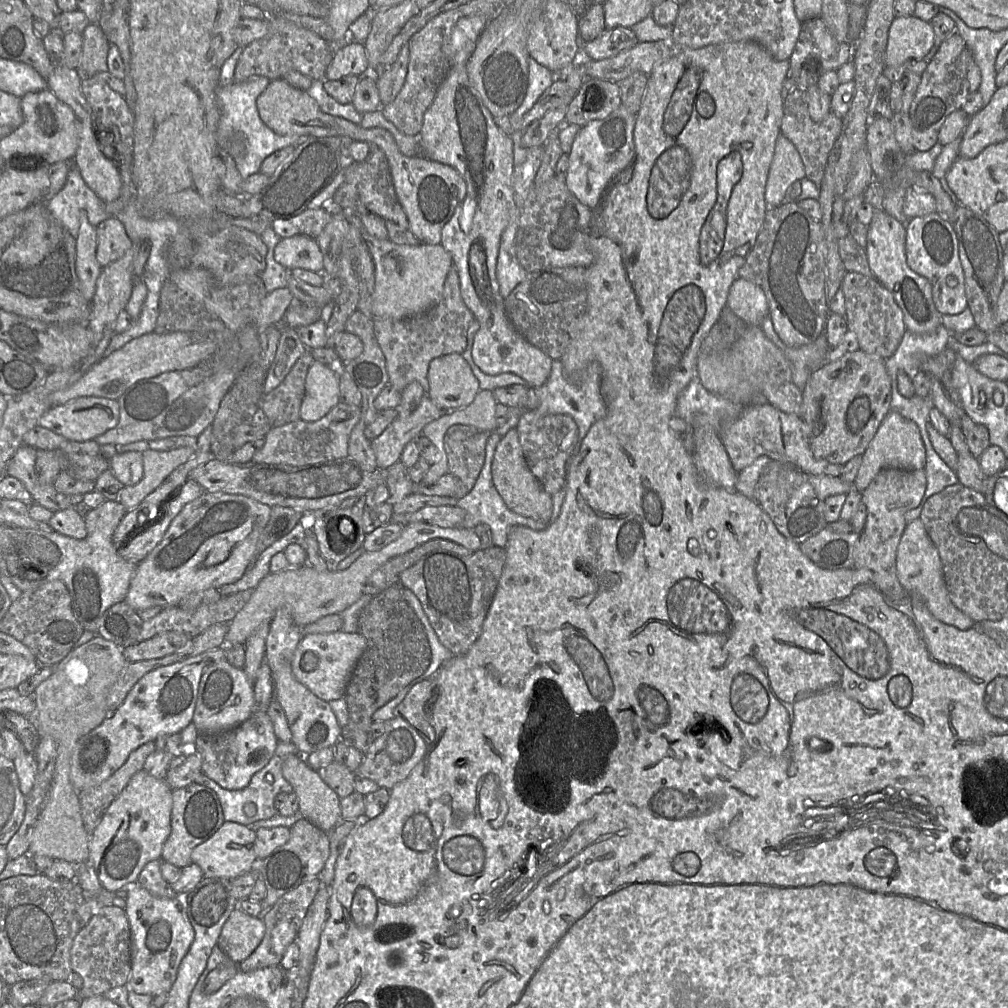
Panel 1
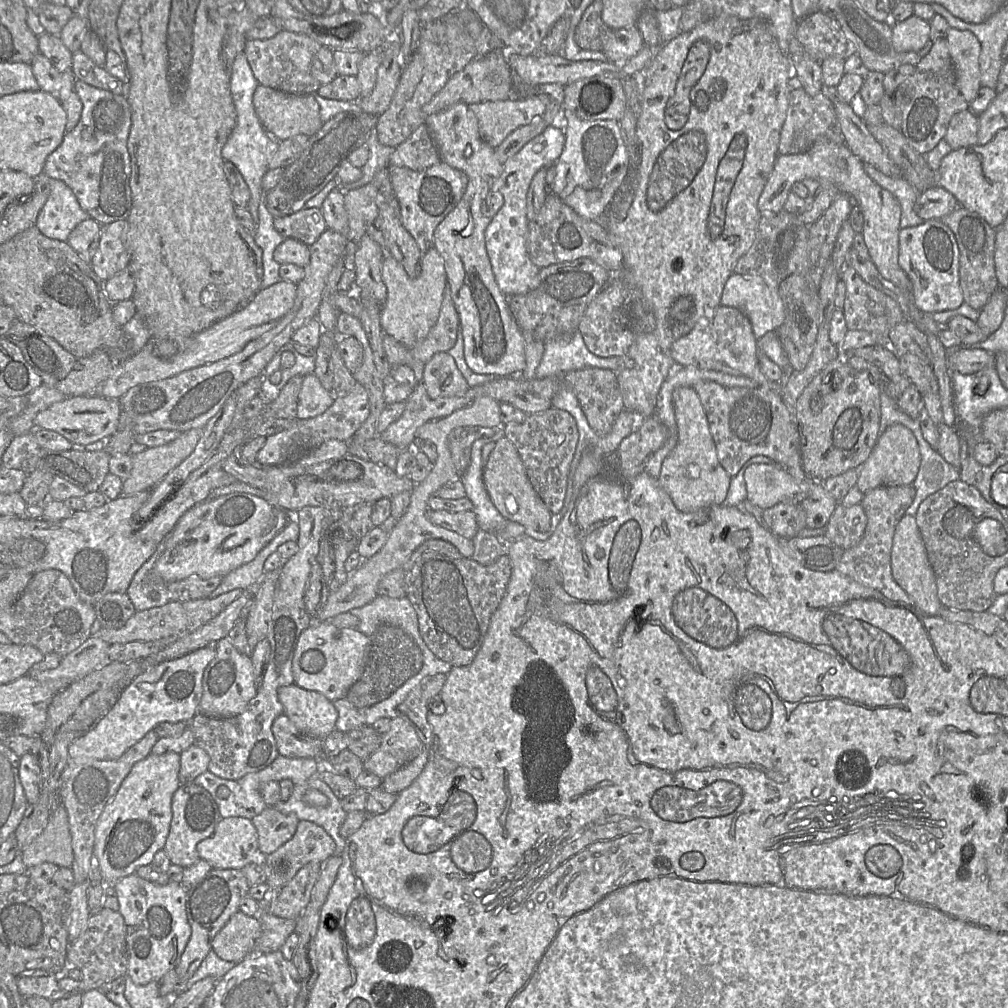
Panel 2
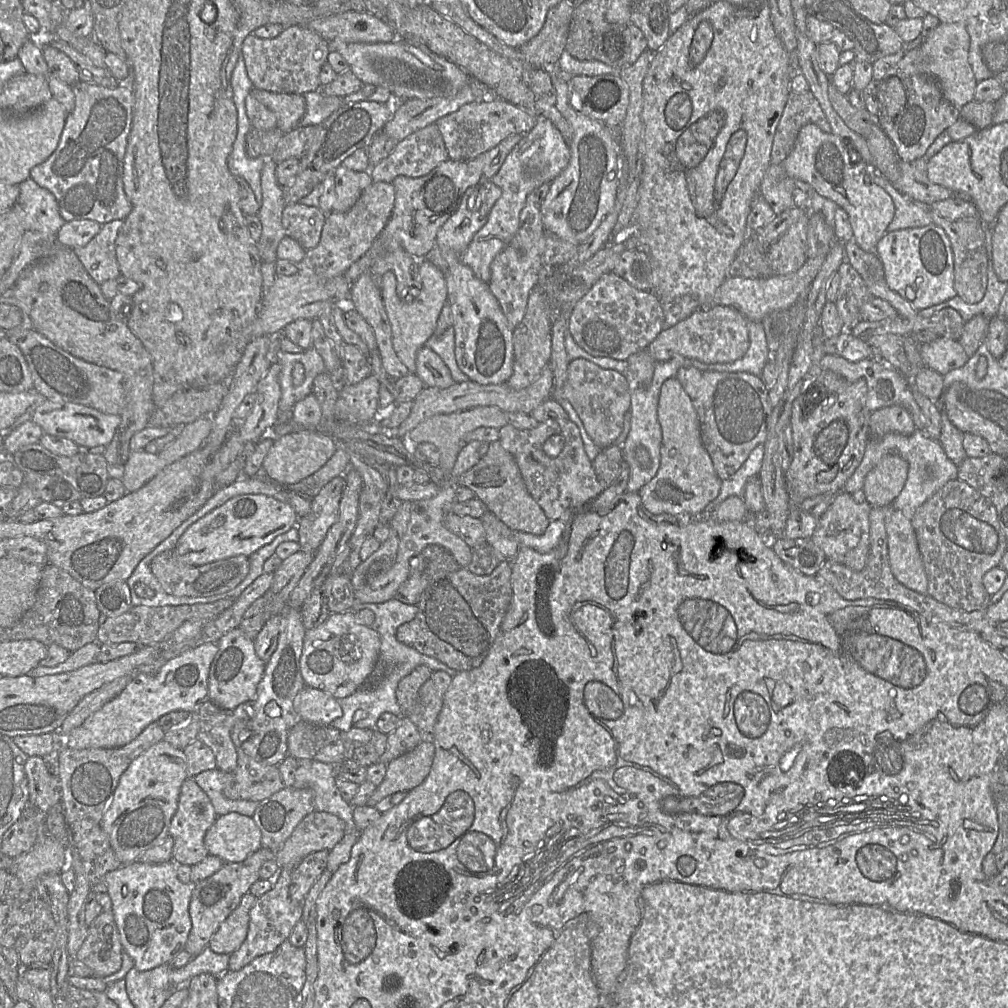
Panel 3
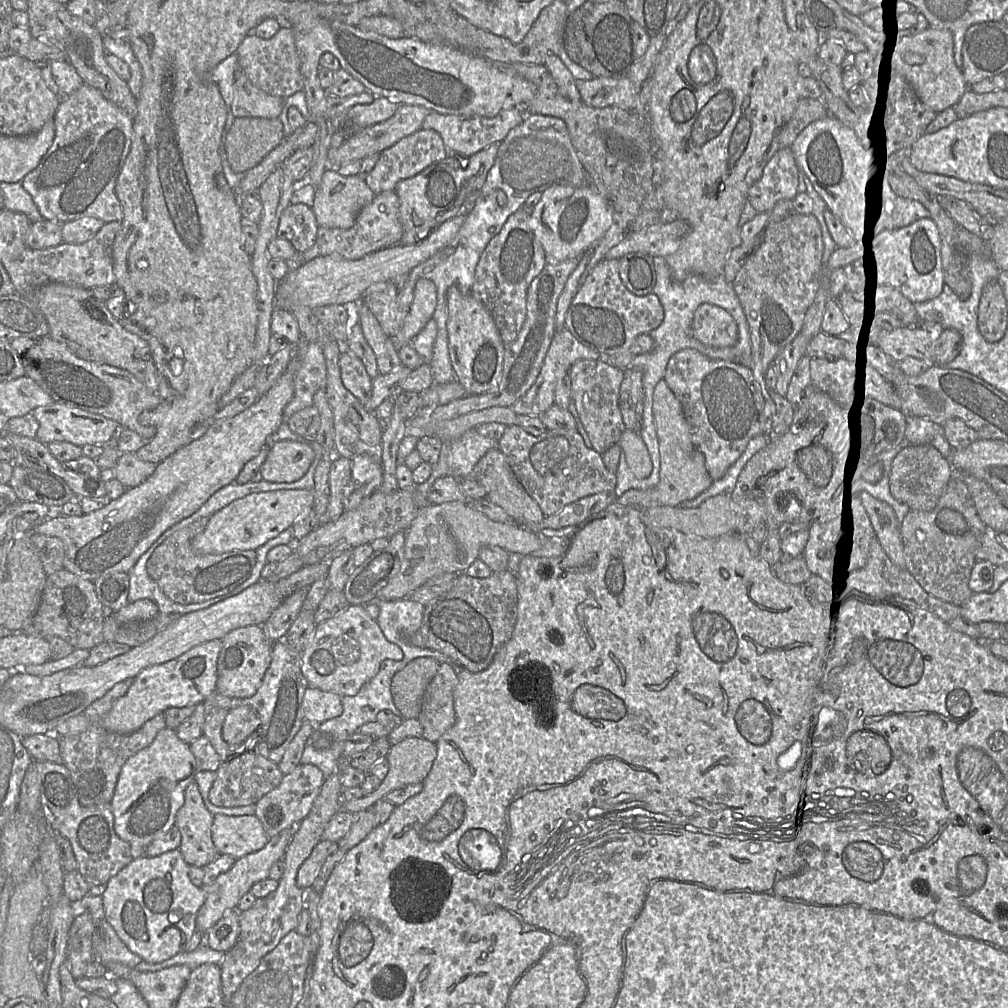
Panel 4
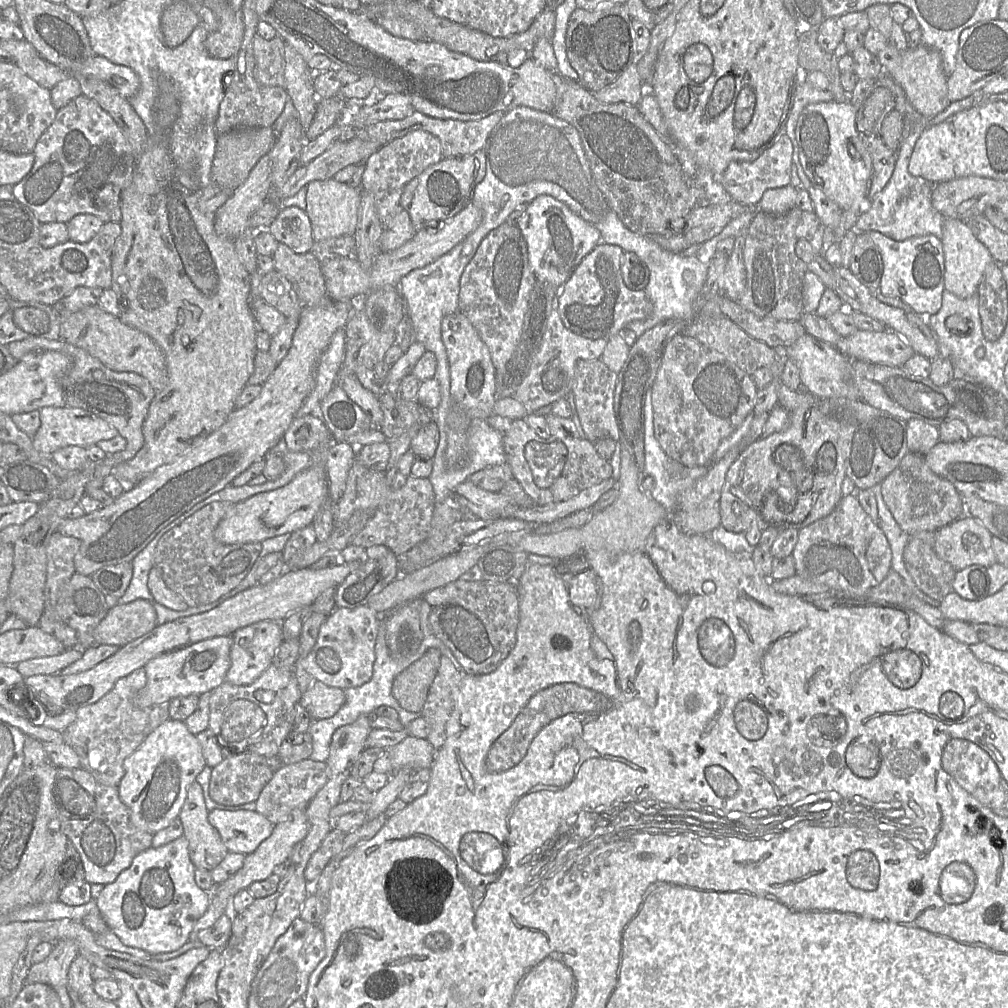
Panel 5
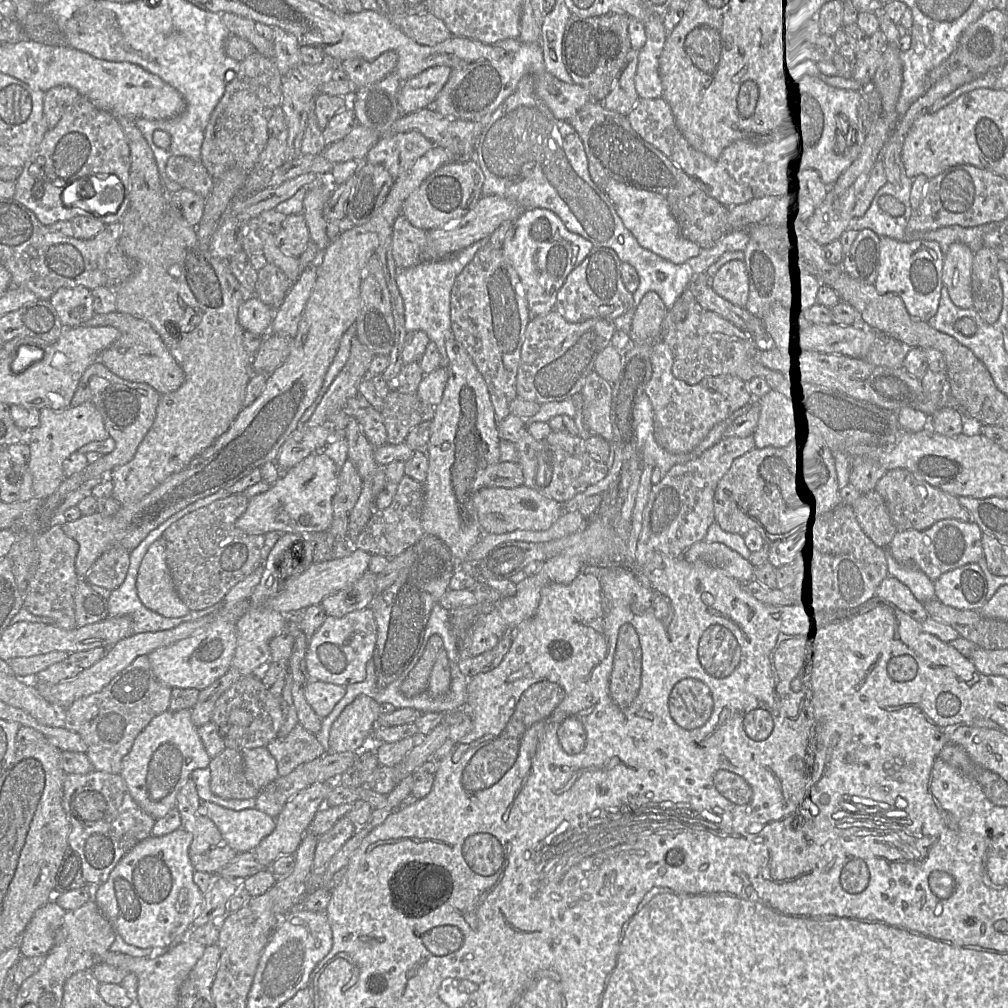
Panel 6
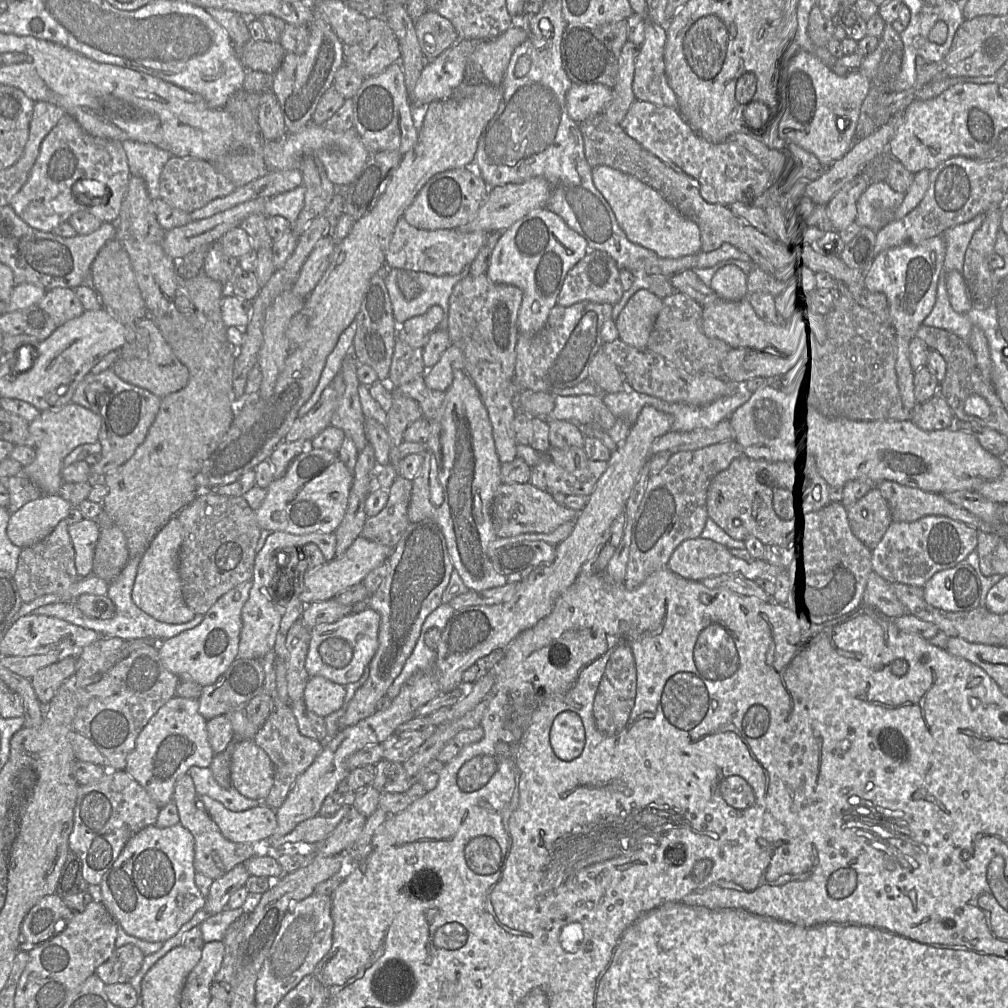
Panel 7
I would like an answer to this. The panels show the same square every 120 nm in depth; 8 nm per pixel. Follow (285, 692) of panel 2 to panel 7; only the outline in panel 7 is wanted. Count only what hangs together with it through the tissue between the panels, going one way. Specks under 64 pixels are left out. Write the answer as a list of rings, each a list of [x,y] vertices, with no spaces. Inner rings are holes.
[[[322,676],[310,677],[304,689],[307,708],[323,718],[342,707],[345,695],[345,685]]]

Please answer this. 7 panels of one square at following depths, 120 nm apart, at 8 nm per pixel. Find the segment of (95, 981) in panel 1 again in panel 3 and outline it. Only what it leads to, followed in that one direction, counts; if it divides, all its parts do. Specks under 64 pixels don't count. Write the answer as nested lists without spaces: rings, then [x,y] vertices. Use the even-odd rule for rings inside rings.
[[[102,912],[88,928],[88,935],[76,960],[93,970],[93,977],[105,978],[122,965],[124,951],[113,913]]]

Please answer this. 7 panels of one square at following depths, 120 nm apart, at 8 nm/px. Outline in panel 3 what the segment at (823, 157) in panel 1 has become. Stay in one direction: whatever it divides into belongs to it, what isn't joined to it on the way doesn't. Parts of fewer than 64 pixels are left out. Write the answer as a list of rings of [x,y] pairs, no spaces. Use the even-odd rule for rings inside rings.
[[[810,90],[800,94],[791,91],[774,135],[771,164],[781,164],[788,157],[799,131],[807,124],[814,124],[823,132],[832,133],[826,115],[813,93]]]

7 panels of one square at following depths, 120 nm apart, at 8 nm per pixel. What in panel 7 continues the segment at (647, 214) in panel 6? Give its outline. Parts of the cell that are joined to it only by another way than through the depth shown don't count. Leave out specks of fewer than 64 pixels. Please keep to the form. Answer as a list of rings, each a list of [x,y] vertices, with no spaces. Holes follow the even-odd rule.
[[[605,165],[593,167],[591,175],[595,187],[610,205],[620,228],[631,242],[654,251],[661,258],[680,258],[701,251],[698,225],[683,216],[657,190],[632,175]]]

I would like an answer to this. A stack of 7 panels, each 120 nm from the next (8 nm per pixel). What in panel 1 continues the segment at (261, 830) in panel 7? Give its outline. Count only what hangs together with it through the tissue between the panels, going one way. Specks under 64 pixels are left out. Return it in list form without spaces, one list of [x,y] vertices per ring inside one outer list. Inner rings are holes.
[[[225,821],[212,837],[193,849],[191,859],[202,869],[204,877],[232,880],[256,868],[259,860],[255,853],[255,841],[256,832],[249,826]]]

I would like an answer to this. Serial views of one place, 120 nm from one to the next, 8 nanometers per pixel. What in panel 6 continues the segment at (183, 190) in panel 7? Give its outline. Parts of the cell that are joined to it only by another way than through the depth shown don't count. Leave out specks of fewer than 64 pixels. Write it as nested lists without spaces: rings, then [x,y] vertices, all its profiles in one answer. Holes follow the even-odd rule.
[[[171,156],[165,167],[165,176],[182,189],[189,189],[205,198],[208,198],[214,185],[214,178],[203,163],[186,156]]]

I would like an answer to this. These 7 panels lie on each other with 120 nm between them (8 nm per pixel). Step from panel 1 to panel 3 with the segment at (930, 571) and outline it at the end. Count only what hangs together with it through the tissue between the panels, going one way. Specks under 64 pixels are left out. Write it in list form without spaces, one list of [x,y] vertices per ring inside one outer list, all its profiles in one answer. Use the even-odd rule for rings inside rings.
[[[899,510],[885,518],[888,557],[893,576],[904,587],[928,593],[928,578],[911,521]]]

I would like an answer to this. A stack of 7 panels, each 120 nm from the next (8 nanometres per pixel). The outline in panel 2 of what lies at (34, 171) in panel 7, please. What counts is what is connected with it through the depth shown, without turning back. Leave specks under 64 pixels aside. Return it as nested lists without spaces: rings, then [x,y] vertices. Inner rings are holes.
[[[75,80],[74,91],[83,105],[80,120],[71,131],[65,133],[62,143],[47,157],[42,173],[49,178],[65,182],[74,192],[81,208],[101,225],[125,220],[132,207],[129,184],[131,161],[127,147],[131,128],[131,108],[126,93],[115,94],[81,80]]]

